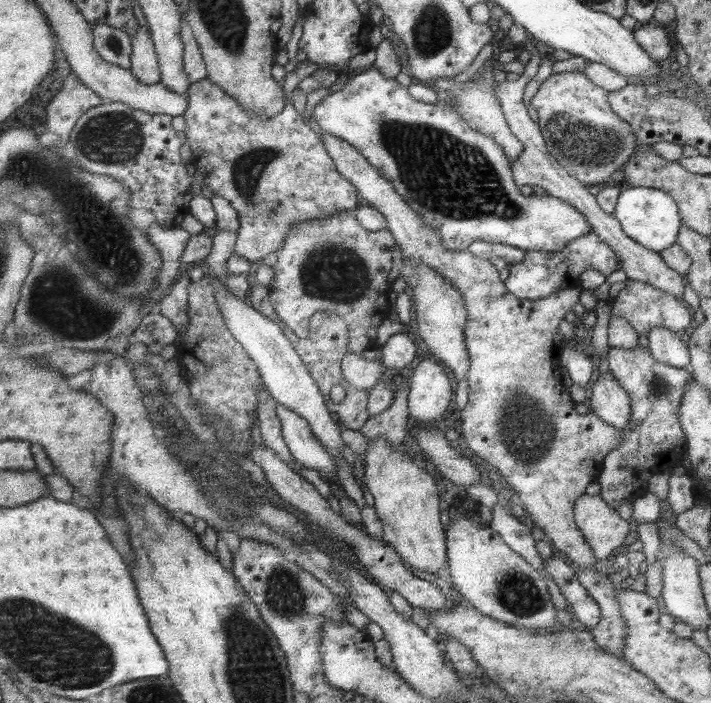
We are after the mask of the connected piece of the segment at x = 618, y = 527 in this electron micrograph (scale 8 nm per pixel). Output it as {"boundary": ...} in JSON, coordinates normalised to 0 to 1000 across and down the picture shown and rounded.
{"boundary":[[[842,703],[817,706],[809,716],[809,743],[840,795],[864,791],[862,782],[876,777],[885,745],[873,740],[865,723]]]}

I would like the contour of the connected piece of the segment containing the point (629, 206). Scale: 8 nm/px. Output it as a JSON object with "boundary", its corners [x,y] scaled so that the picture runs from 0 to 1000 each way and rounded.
{"boundary":[[[892,265],[871,272],[861,306],[885,339],[923,360],[951,344],[959,319],[949,286],[940,275],[923,267]]]}

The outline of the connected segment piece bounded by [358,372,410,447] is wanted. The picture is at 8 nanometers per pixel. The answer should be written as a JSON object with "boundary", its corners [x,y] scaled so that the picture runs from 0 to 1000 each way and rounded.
{"boundary":[[[568,529],[561,536],[561,545],[553,552],[554,565],[549,579],[526,593],[519,593],[504,610],[518,626],[541,622],[551,636],[564,634],[574,595],[574,548],[574,529]]]}

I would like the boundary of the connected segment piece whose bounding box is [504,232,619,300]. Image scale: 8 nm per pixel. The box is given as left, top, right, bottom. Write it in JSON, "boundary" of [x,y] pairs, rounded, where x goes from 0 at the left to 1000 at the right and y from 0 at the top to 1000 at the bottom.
{"boundary":[[[830,330],[814,340],[806,340],[788,357],[737,357],[736,367],[729,374],[714,377],[714,381],[714,393],[709,398],[710,411],[729,424],[750,427],[813,410],[817,387],[827,381],[835,381],[852,394],[871,381],[871,370],[855,347]]]}

